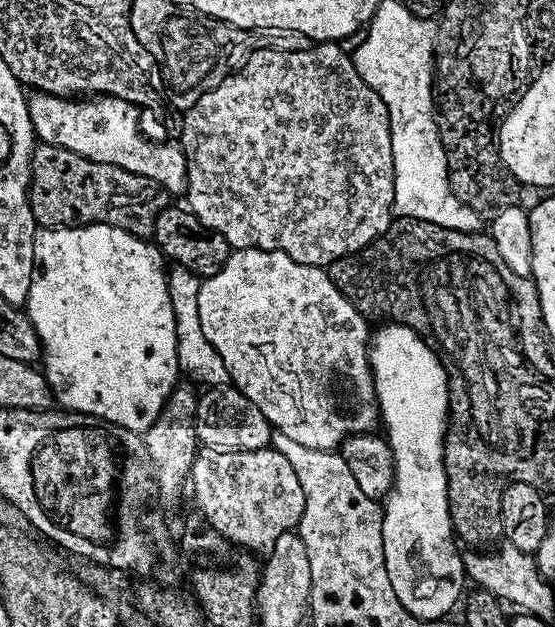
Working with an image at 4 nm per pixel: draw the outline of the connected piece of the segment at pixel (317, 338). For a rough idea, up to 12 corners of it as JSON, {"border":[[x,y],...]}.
{"border":[[234,250],[204,336],[274,430],[380,415],[367,319],[323,267]]}

